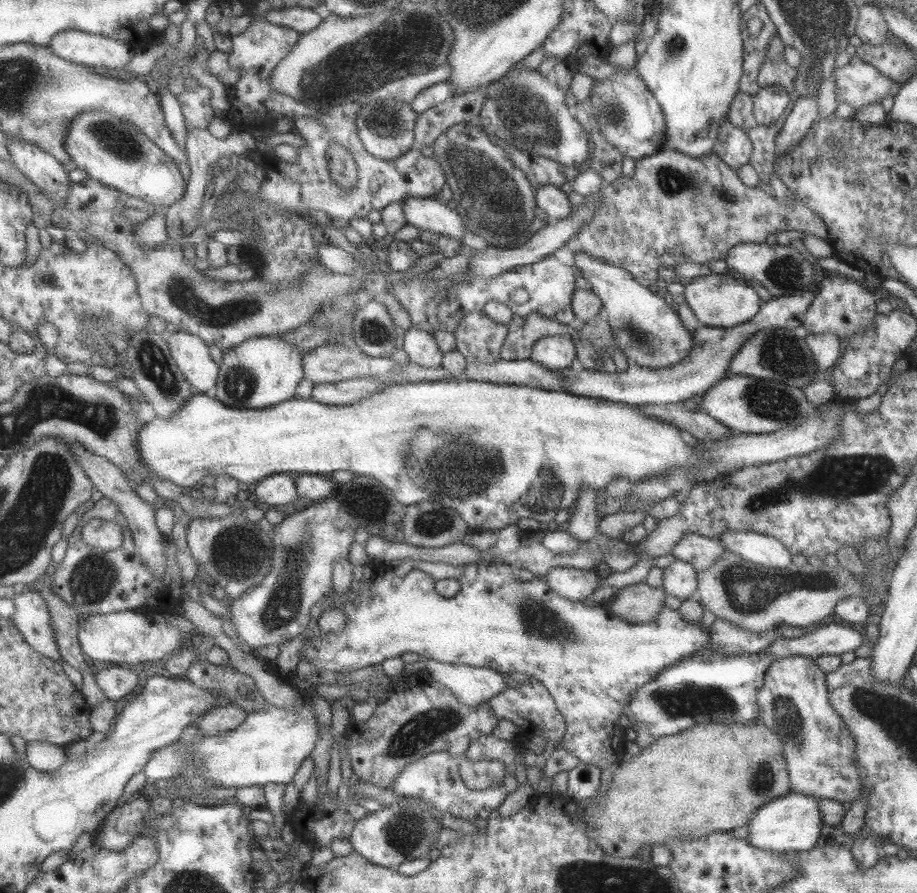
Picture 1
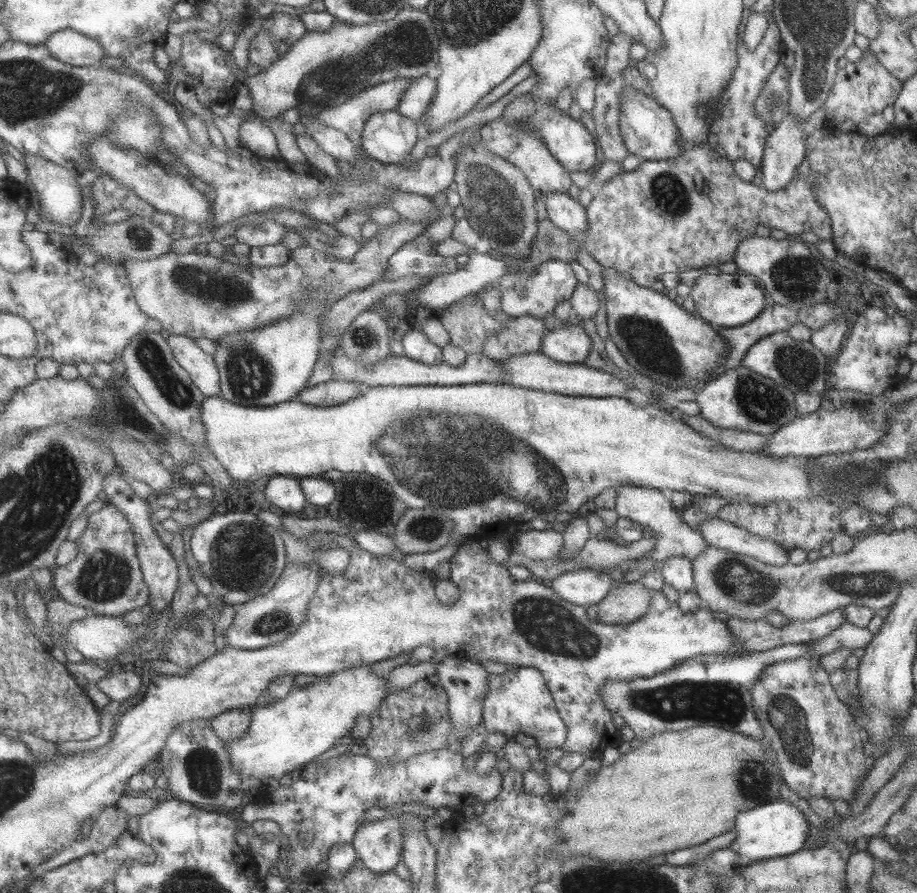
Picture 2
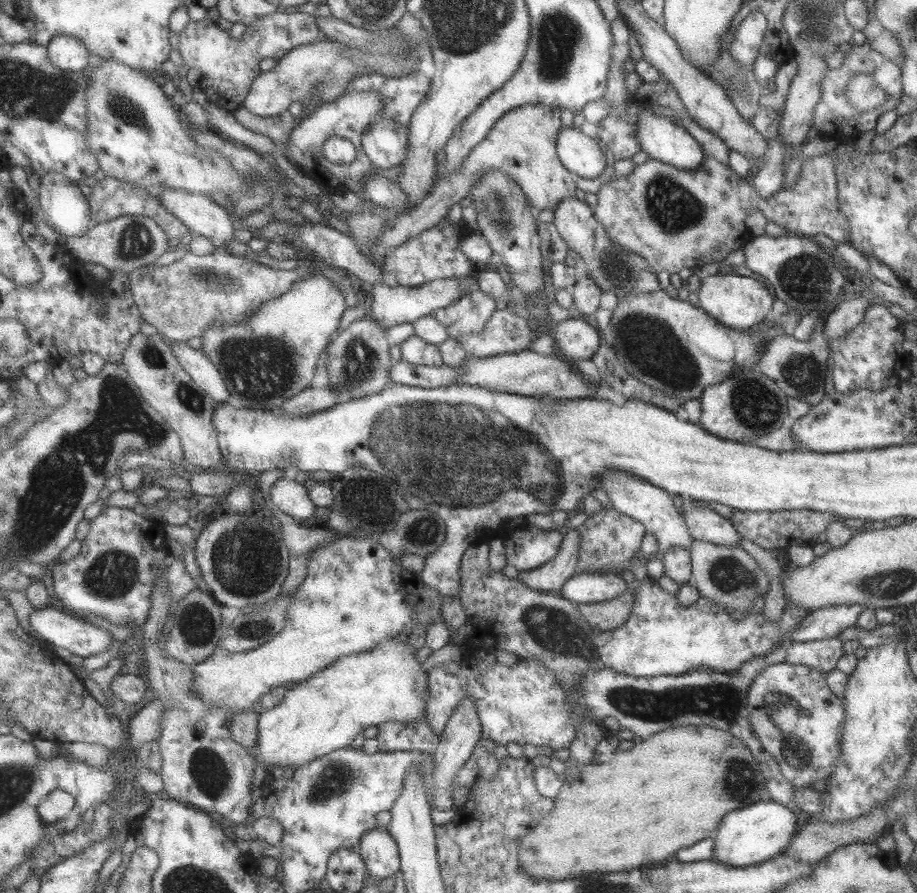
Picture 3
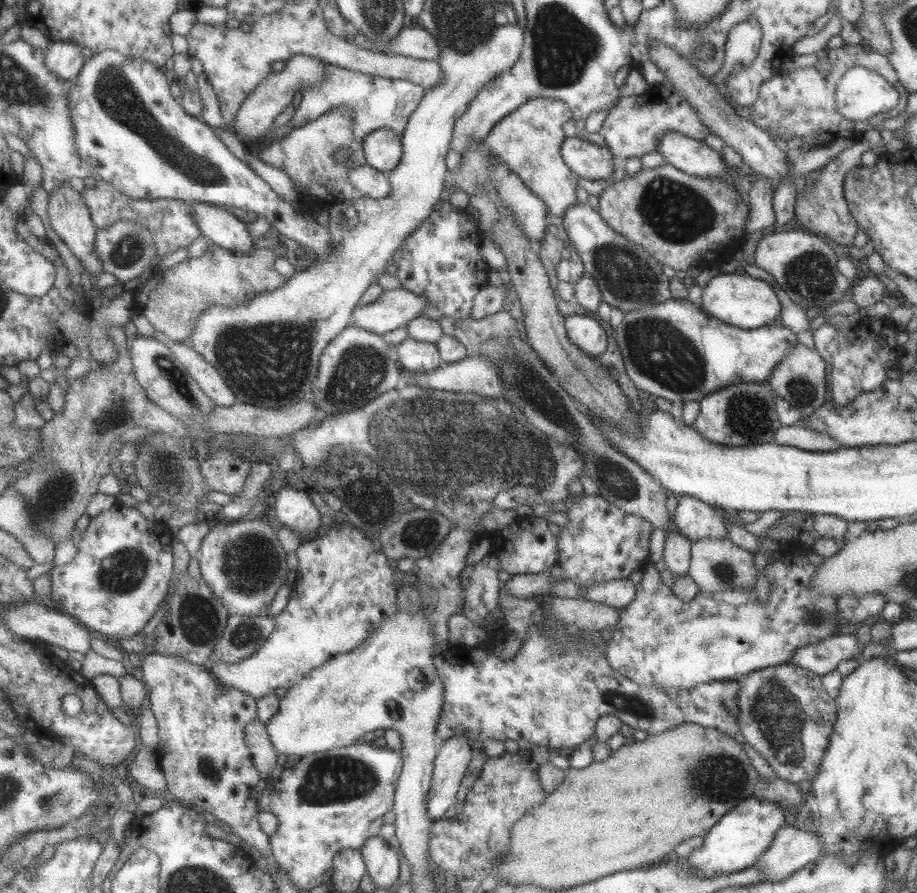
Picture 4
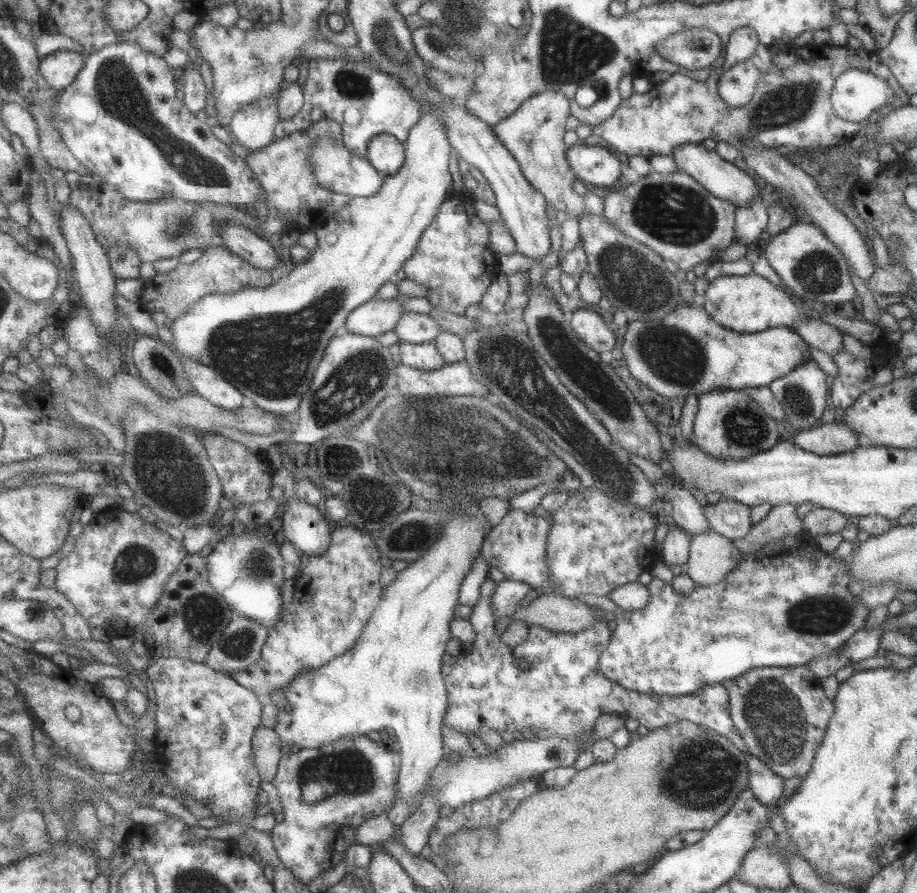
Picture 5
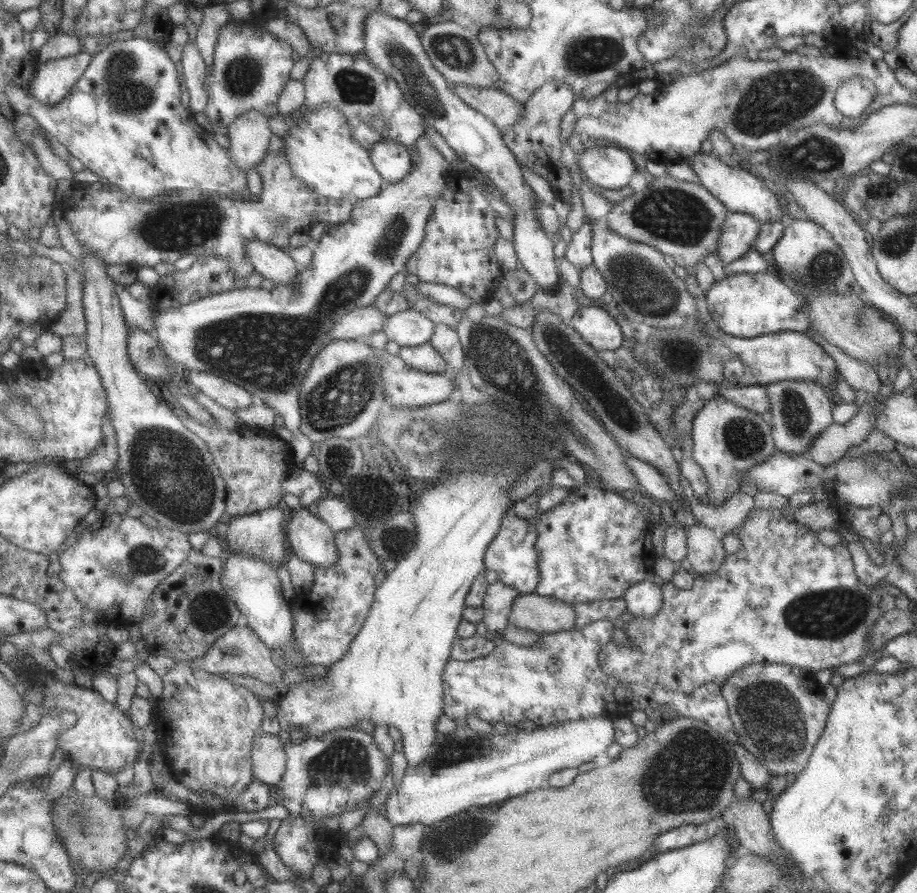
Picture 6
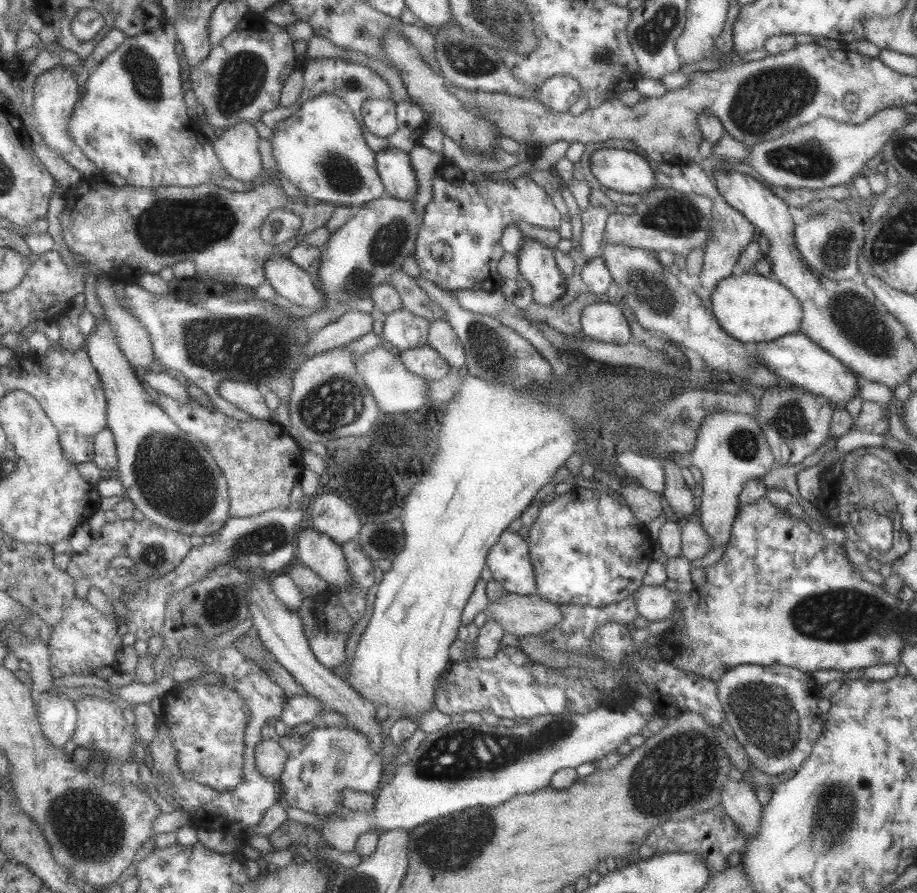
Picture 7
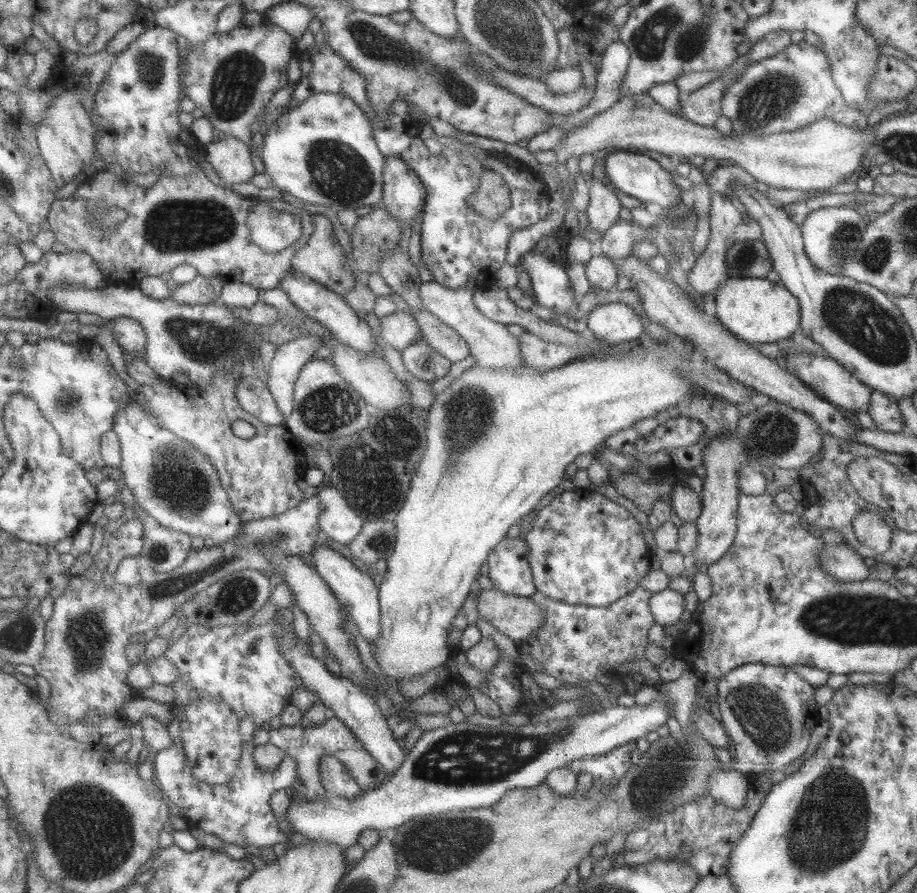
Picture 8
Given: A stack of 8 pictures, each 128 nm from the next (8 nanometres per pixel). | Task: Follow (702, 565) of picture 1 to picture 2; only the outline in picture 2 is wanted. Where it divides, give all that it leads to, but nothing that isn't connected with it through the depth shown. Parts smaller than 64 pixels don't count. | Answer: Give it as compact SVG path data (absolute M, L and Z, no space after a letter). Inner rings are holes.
M621 485L617 488L614 505L617 515L634 521L641 526L649 526L655 534L655 545L653 545L653 549L647 555L618 564L619 568L623 569L627 568L627 566L633 566L636 561L637 563L645 560L662 562L669 557L685 557L693 561L707 547L707 542L703 540L703 536L697 530L691 529L687 524L684 524L681 514L676 512L673 507L671 501L667 500L659 489L635 485Z

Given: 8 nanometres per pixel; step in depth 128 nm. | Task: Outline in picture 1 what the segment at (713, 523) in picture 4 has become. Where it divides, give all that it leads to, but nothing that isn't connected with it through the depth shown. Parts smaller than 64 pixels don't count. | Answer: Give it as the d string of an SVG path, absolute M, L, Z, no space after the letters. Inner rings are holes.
M727 529L717 539L725 550L749 562L771 568L785 568L791 564L792 554L772 536Z

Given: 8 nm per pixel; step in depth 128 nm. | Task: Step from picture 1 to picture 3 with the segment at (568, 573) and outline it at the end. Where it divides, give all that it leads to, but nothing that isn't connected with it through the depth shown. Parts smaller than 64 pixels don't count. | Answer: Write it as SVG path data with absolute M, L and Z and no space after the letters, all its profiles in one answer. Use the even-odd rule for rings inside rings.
M611 572L583 573L571 576L560 594L579 605L603 602L617 598L625 592L630 585L621 579L619 574Z

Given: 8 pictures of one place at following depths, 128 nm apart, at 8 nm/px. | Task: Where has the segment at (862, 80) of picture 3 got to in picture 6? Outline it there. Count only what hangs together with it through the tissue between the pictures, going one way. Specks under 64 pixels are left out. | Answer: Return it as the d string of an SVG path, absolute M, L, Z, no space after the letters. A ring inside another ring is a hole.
M862 80L848 81L840 94L834 96L835 108L846 117L857 118L863 114L865 107L873 101L877 90L872 90L868 83Z

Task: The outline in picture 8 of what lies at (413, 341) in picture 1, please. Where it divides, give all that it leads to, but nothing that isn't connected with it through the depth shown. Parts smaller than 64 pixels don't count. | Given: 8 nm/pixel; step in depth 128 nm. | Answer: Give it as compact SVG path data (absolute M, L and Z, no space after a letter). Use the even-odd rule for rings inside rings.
M425 338L401 352L404 367L417 379L435 382L450 374L453 361L433 348Z

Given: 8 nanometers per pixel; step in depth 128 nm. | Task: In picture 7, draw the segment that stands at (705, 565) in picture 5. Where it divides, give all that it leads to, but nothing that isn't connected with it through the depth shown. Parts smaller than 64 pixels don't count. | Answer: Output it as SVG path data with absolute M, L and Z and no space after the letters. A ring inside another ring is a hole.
M698 517L682 520L681 525L681 557L689 562L699 559L711 550L711 538L705 534Z

